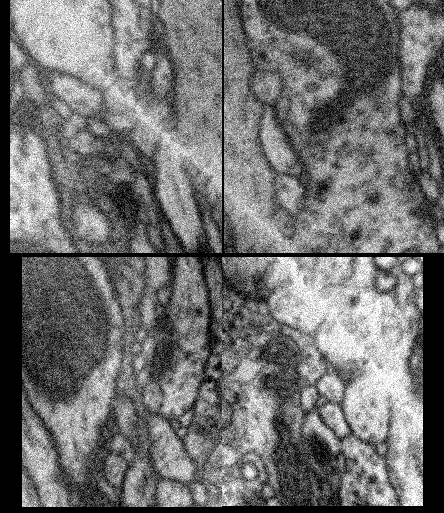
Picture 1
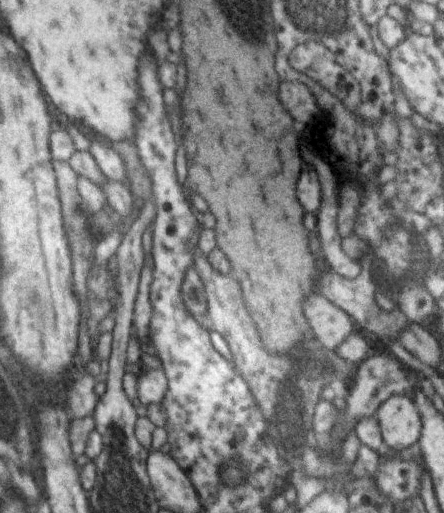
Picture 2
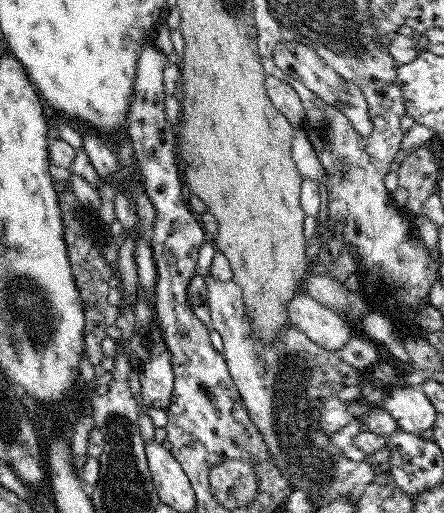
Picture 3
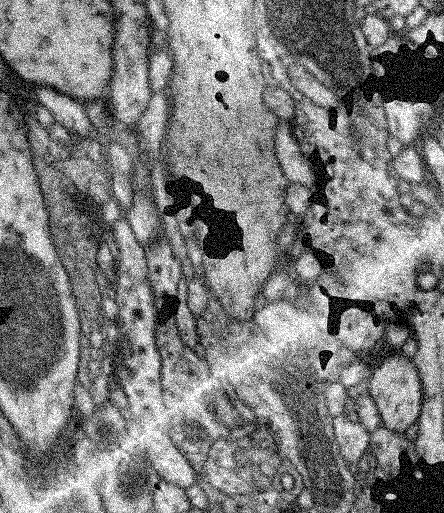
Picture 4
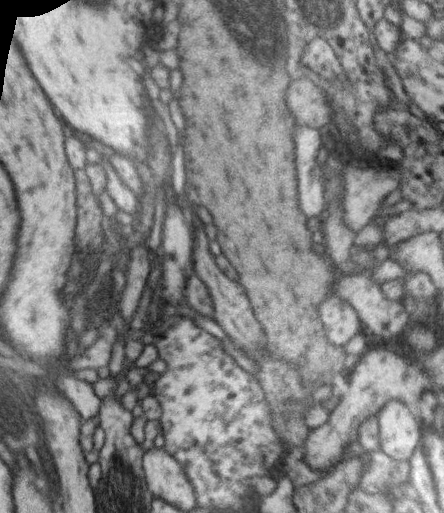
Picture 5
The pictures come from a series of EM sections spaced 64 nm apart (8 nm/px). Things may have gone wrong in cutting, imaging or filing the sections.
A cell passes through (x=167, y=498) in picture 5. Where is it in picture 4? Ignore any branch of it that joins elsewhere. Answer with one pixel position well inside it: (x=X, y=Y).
(x=170, y=464)

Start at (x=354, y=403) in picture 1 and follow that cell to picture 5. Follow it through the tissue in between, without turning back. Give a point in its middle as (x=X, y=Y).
(x=399, y=429)

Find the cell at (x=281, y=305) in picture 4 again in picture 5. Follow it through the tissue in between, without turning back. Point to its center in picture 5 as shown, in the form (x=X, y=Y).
(x=341, y=323)

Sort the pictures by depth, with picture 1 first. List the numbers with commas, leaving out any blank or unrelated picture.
1, 4, 3, 2, 5

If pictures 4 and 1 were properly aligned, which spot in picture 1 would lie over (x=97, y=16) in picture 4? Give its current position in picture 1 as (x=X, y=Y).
(x=107, y=14)

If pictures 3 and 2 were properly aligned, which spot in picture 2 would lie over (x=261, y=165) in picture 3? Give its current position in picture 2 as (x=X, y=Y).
(x=257, y=159)

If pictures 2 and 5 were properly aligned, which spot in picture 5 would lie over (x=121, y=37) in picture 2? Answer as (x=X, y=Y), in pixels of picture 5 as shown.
(x=110, y=41)

